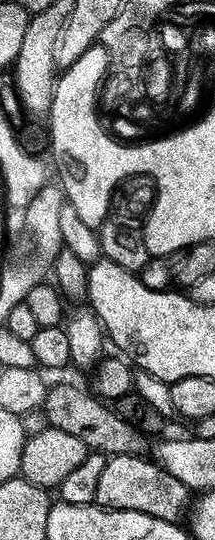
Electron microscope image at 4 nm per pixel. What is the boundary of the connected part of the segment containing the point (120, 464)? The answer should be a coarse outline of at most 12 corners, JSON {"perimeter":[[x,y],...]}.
{"perimeter":[[112,455],[94,503],[169,523],[190,488],[153,458]]}

